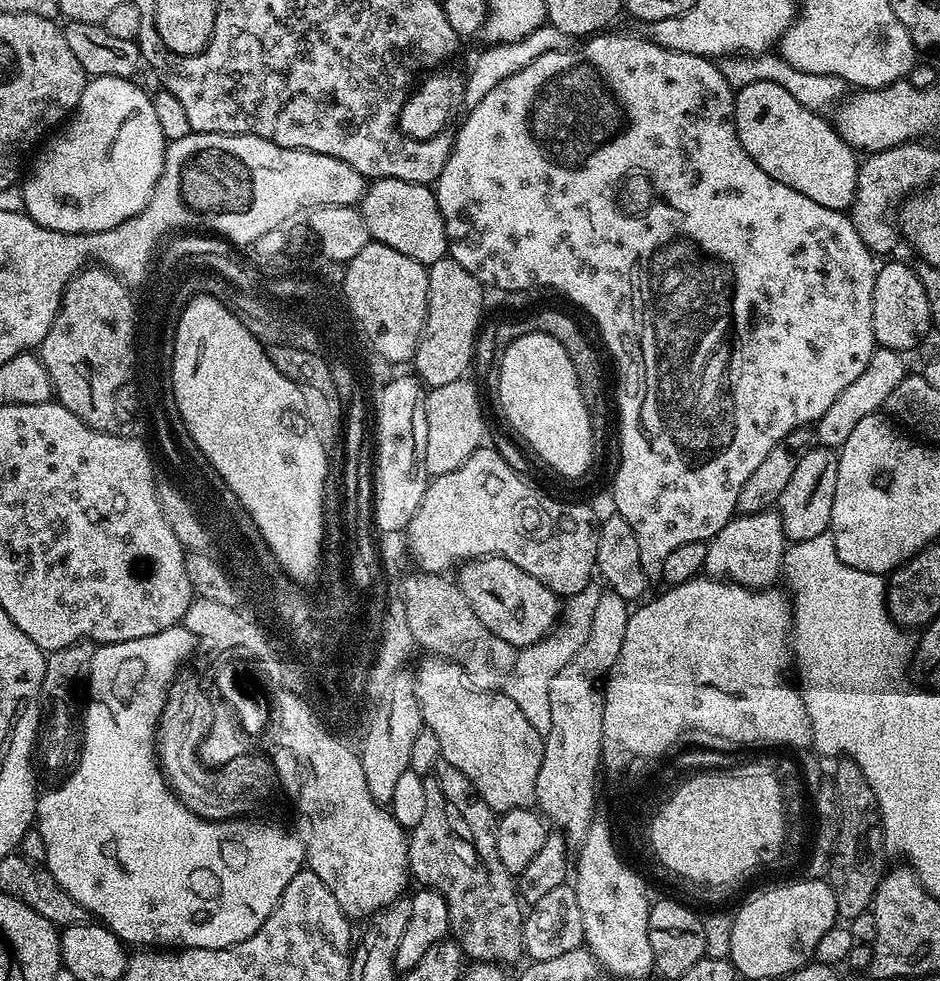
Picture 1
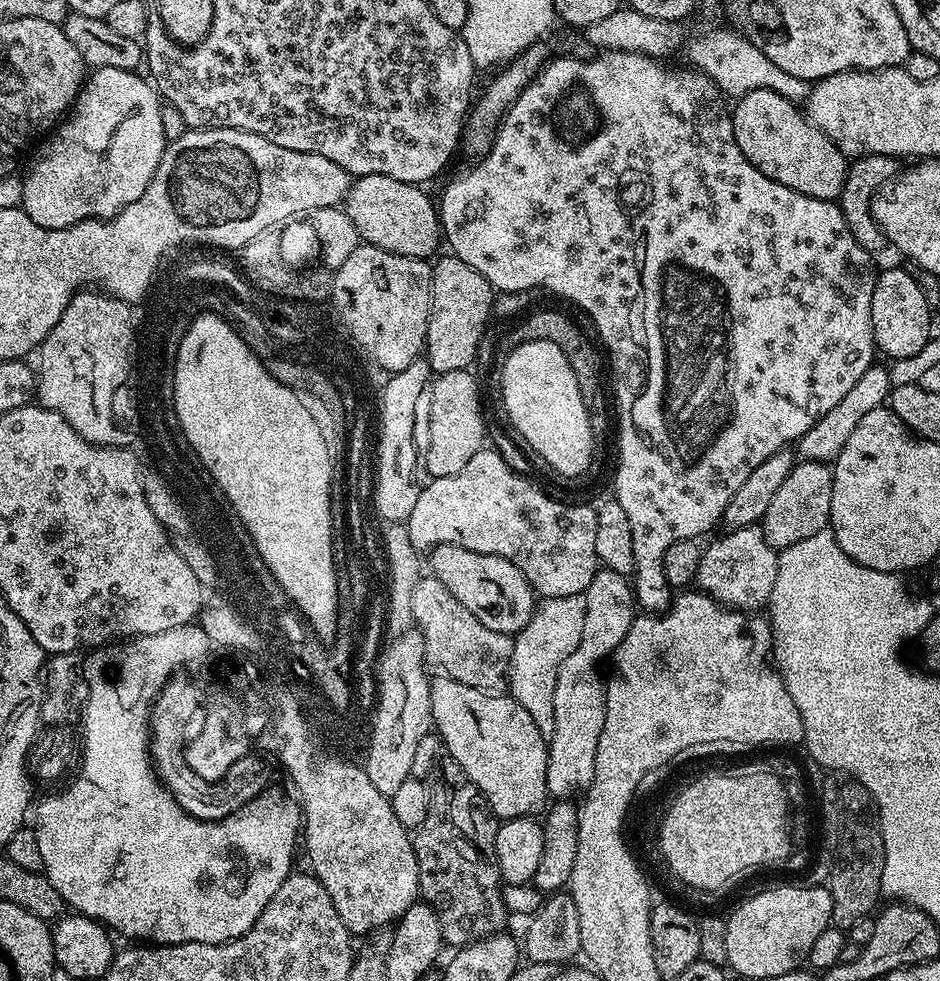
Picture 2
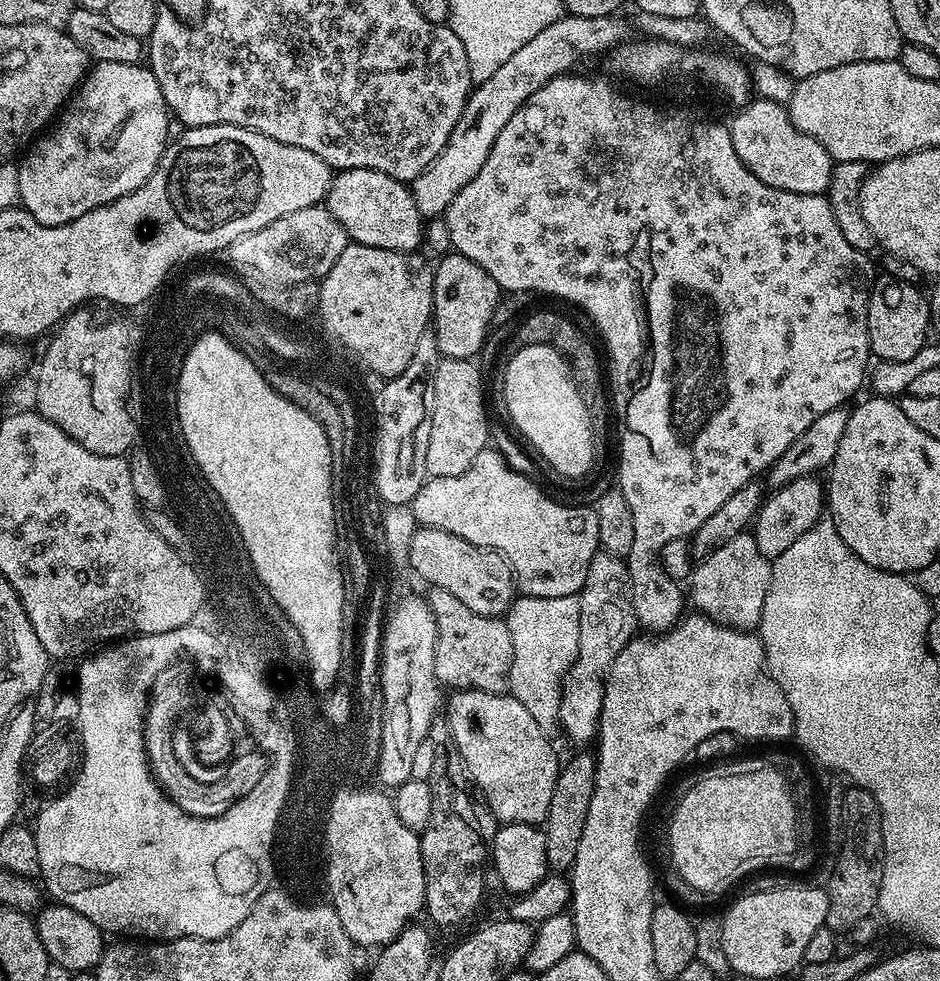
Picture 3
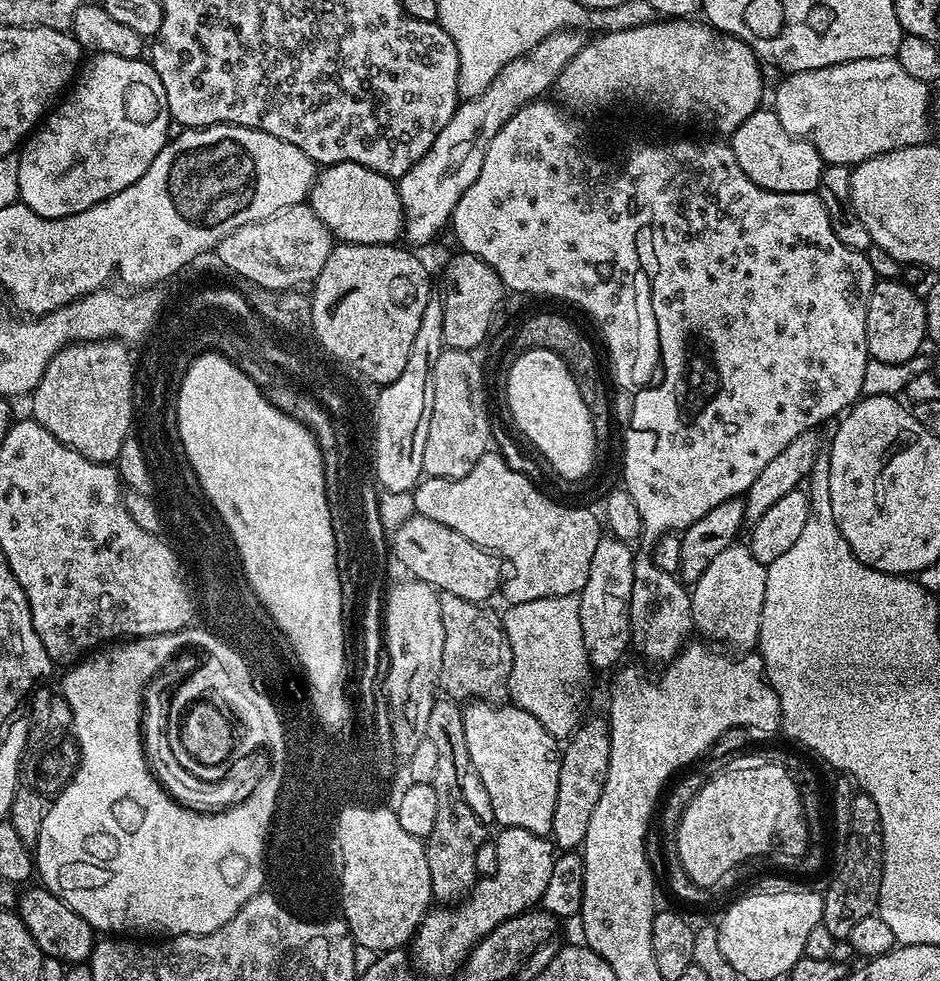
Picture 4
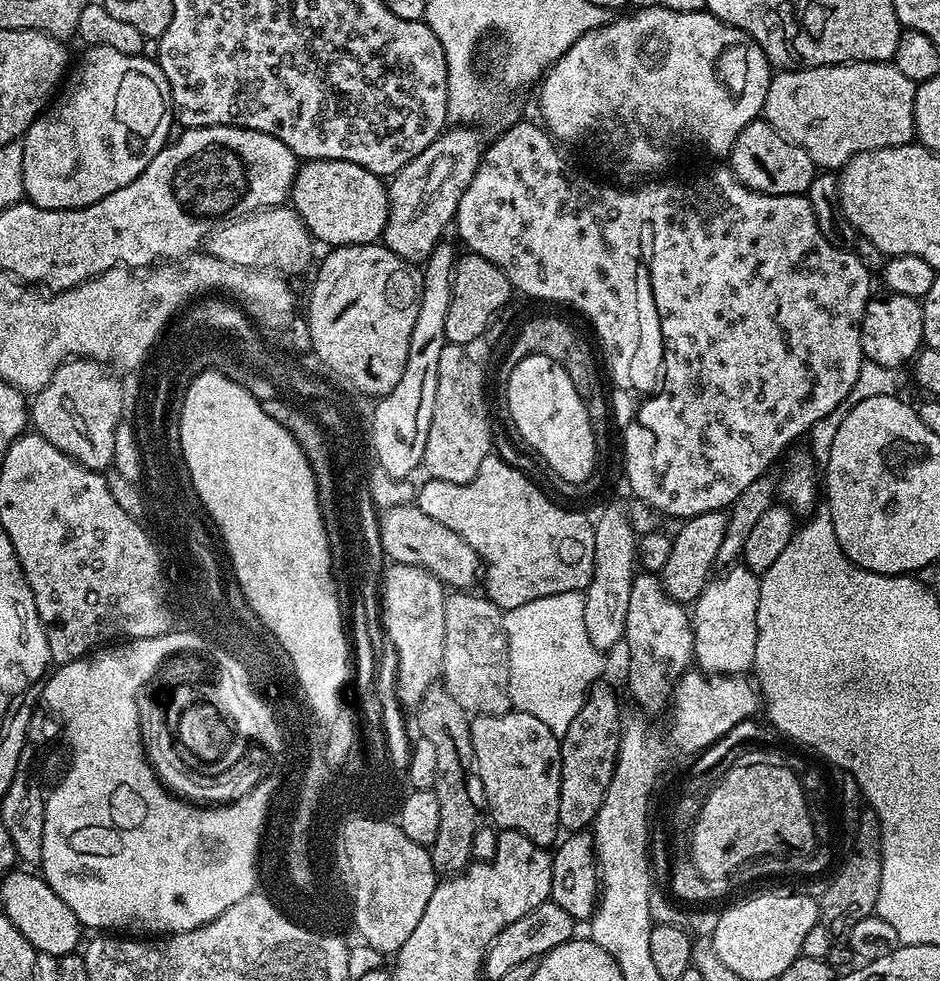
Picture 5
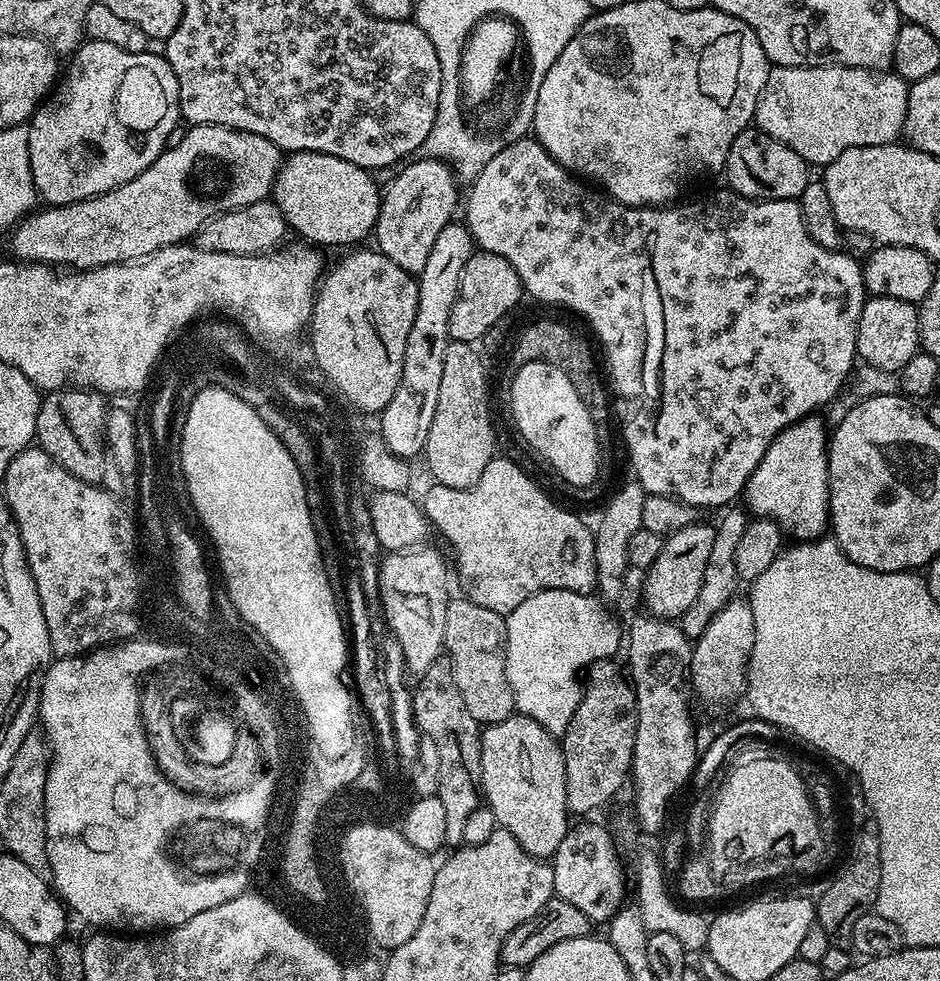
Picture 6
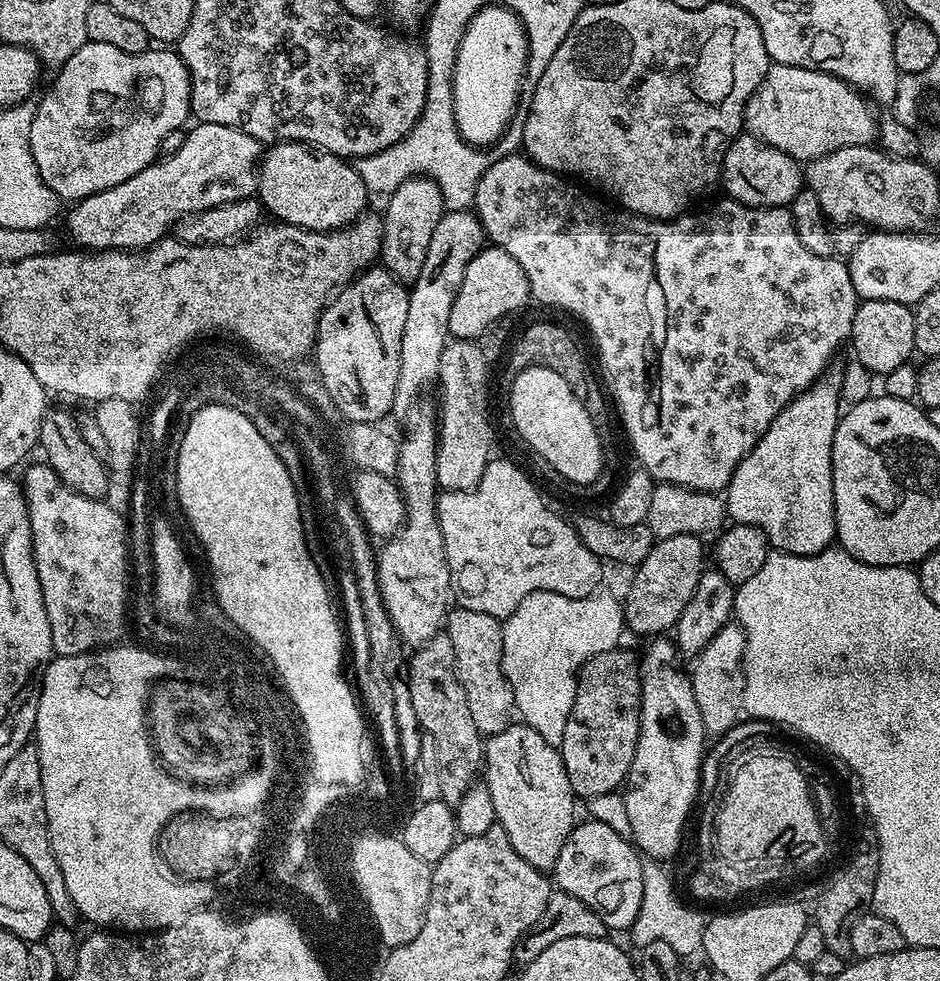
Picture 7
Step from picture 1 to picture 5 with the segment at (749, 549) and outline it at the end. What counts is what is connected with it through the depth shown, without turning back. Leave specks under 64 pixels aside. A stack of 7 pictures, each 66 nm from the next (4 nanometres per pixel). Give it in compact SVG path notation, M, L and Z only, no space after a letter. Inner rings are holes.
M737 562L731 566L725 567L724 572L713 575L709 579L708 584L702 590L702 594L694 601L694 607L691 609L690 615L692 618L692 633L694 634L694 664L699 671L709 674L736 674L740 668L751 669L756 663L756 639L758 638L758 598L760 597L760 576L755 572L751 572L749 568L745 568L743 563Z

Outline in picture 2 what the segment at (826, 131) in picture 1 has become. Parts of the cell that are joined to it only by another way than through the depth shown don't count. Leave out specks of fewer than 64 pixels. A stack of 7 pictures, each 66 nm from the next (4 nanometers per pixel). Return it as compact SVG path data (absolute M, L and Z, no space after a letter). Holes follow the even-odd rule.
M750 90L739 97L735 104L736 109L733 107L730 112L734 142L738 150L746 154L750 163L758 170L762 170L762 174L766 174L766 178L774 182L782 182L782 186L790 186L790 190L798 194L806 194L810 198L835 201L839 197L848 173L849 161L840 147L830 142L830 138L826 138L822 130L814 127L797 105L782 98L782 94L774 94L774 90Z

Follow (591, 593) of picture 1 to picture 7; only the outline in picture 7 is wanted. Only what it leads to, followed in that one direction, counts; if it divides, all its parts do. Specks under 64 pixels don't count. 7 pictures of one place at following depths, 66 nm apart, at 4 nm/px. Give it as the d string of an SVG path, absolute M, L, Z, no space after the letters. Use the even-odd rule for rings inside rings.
M597 590L586 598L566 598L557 592L531 592L502 624L502 666L512 687L515 711L523 723L538 730L538 734L555 748L559 748L562 742L566 718L570 718L570 706L574 706L580 667L590 658L617 647L621 643L620 635L626 632L623 603L604 591Z

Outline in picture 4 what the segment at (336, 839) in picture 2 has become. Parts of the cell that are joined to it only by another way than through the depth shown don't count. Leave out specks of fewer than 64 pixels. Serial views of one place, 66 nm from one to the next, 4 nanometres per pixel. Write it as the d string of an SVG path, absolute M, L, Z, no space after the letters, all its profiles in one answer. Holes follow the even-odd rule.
M389 808L386 812L346 812L340 820L340 843L345 870L338 881L338 906L340 902L340 908L344 911L342 919L352 933L353 941L361 949L369 948L372 954L388 952L391 948L404 948L434 904L424 840L414 834L406 834L395 811Z

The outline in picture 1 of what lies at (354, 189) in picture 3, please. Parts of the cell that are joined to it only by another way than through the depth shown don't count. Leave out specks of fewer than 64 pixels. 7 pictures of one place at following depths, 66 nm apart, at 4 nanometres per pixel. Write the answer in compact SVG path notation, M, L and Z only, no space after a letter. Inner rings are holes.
M382 178L367 185L364 199L358 205L366 230L375 243L385 244L406 258L414 258L425 266L448 256L448 235L435 191L429 185L402 182L398 178Z

